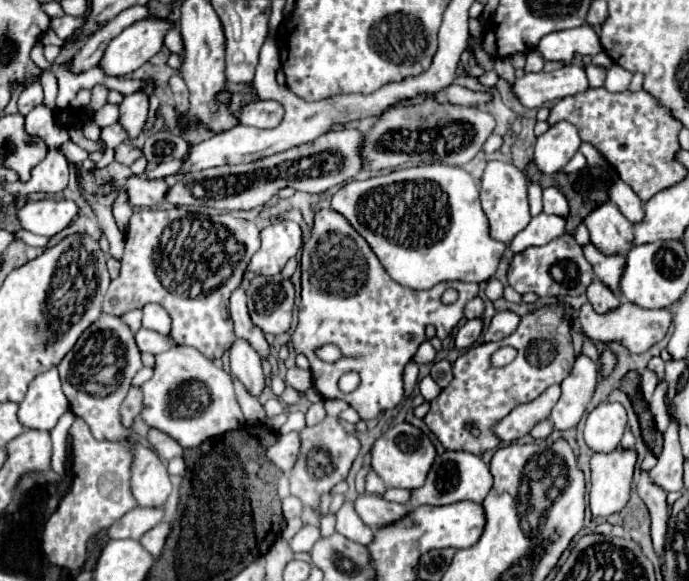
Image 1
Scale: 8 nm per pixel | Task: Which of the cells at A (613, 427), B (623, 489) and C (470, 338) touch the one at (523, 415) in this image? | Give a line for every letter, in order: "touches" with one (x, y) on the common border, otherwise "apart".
A: apart
B: apart
C: apart

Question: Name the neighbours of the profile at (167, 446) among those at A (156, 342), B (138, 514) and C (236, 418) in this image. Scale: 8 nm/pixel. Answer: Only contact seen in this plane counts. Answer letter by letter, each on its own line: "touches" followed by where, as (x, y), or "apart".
A: apart
B: apart
C: touches (169, 436)

